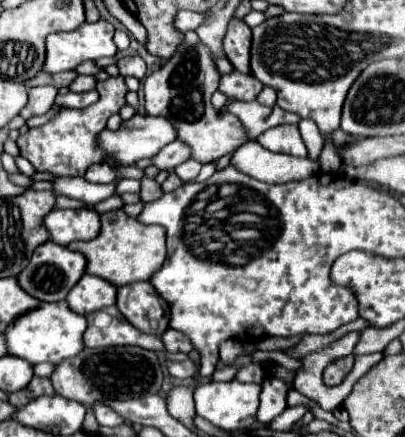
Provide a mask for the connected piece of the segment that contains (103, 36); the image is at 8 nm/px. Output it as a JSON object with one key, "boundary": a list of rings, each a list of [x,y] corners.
{"boundary":[[[85,22],[71,32],[55,32],[47,36],[47,54],[43,72],[55,74],[75,70],[85,60],[97,60],[103,56],[115,56],[117,46],[113,44],[115,28],[105,22]]]}

